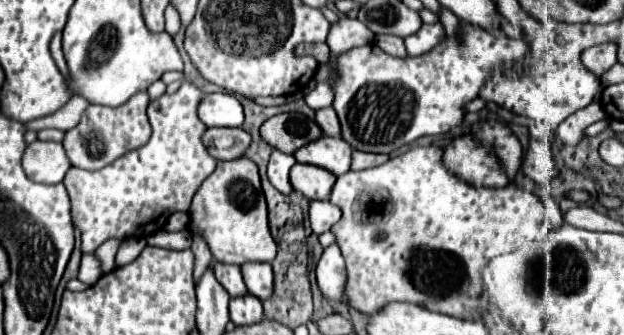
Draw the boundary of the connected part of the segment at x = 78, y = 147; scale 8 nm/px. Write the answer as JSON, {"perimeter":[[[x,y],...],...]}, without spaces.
{"perimeter":[[[145,91],[137,93],[125,105],[115,107],[115,109],[91,105],[85,111],[81,123],[77,127],[73,127],[71,131],[67,131],[65,139],[63,139],[63,147],[65,147],[67,157],[73,163],[73,167],[97,171],[97,169],[107,167],[109,163],[113,163],[121,155],[125,155],[129,149],[135,149],[137,143],[147,143],[151,137],[151,125],[147,119],[147,105],[149,105],[149,97]]]}

